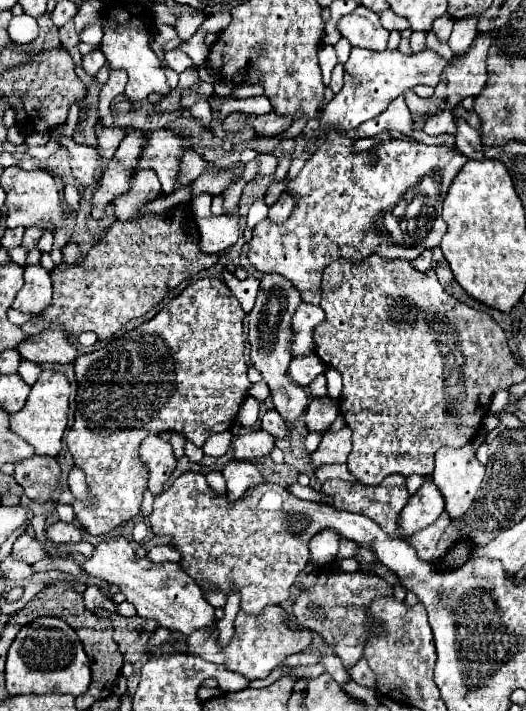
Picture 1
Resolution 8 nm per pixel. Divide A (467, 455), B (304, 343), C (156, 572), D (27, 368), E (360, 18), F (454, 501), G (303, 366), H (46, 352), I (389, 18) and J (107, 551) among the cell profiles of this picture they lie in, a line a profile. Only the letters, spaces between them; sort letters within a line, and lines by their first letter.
A F
B
C J
D
E
G
H
I

